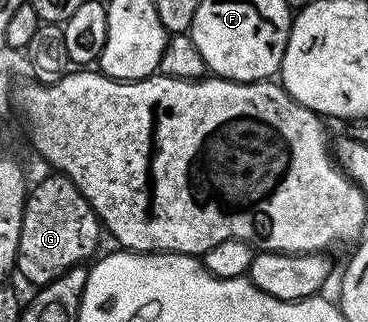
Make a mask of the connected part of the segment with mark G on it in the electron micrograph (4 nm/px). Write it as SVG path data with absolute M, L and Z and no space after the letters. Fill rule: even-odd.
M59 173L50 174L29 190L19 253L16 255L17 272L36 287L48 284L66 269L86 261L84 259L93 258L100 241L100 231L102 235L99 216L73 181Z

